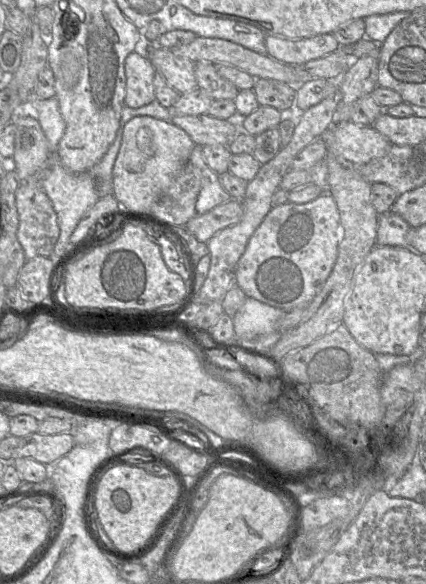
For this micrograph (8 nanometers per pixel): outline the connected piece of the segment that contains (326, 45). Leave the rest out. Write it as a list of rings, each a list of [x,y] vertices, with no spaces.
[[[319,33],[303,38],[266,34],[267,54],[289,65],[302,65],[336,51],[340,44],[332,33]]]

